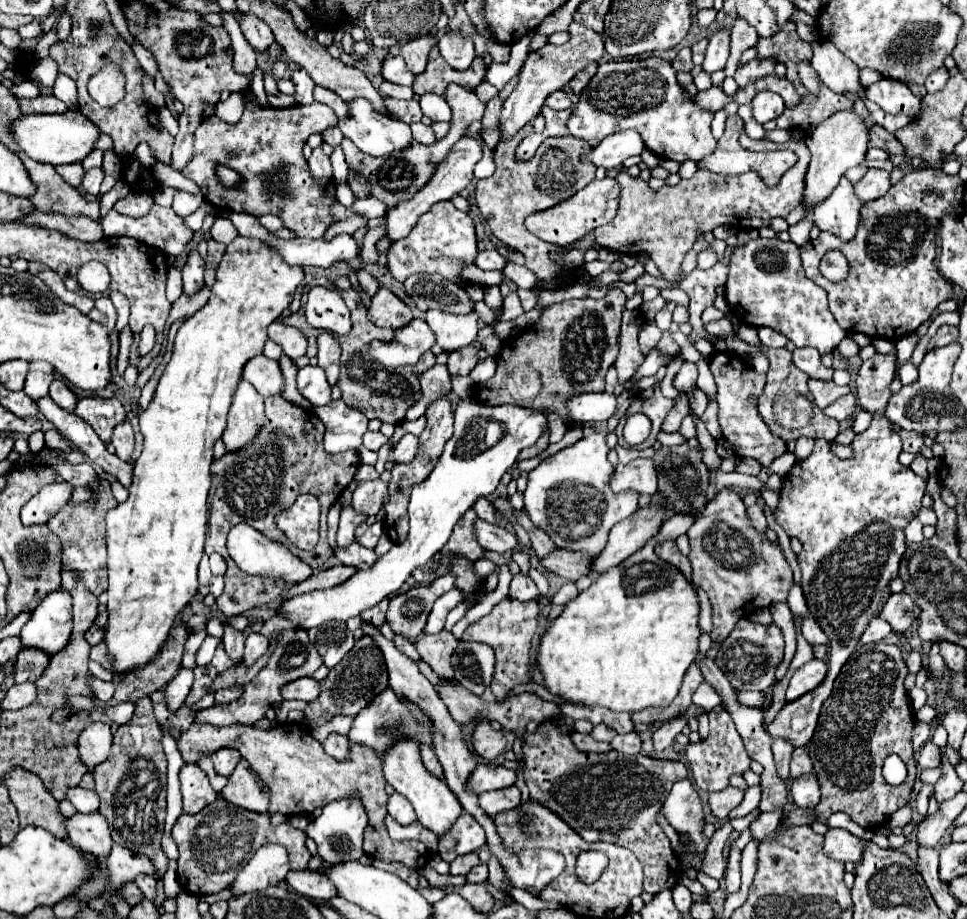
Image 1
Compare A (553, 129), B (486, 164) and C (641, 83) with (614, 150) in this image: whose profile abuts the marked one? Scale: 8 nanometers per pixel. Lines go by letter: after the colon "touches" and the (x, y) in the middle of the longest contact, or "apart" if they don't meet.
A: apart
B: apart
C: touches (620, 131)

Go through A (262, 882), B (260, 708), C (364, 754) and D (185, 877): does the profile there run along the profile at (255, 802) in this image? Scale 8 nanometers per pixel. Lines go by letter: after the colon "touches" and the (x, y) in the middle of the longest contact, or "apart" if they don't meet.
A: apart
B: apart
C: touches (261, 779)
D: touches (241, 806)

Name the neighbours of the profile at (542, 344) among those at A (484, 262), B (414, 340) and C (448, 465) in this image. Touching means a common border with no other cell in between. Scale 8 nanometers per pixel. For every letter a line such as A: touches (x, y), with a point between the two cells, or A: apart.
A: apart
B: apart
C: touches (486, 405)

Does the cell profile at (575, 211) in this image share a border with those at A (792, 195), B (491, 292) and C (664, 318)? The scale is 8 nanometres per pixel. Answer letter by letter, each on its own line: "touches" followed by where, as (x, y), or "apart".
A: touches (618, 205)
B: apart
C: apart

